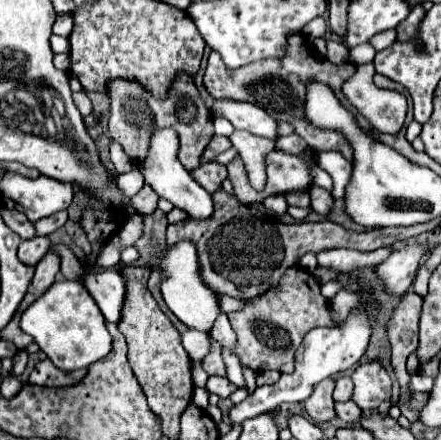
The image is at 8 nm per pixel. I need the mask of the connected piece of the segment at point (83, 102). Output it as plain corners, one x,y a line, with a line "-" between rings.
85,92
73,94
73,102
75,102
75,106
79,108
79,112
81,112
83,116
87,116
87,114
91,112
91,100
87,98
87,94
85,94

